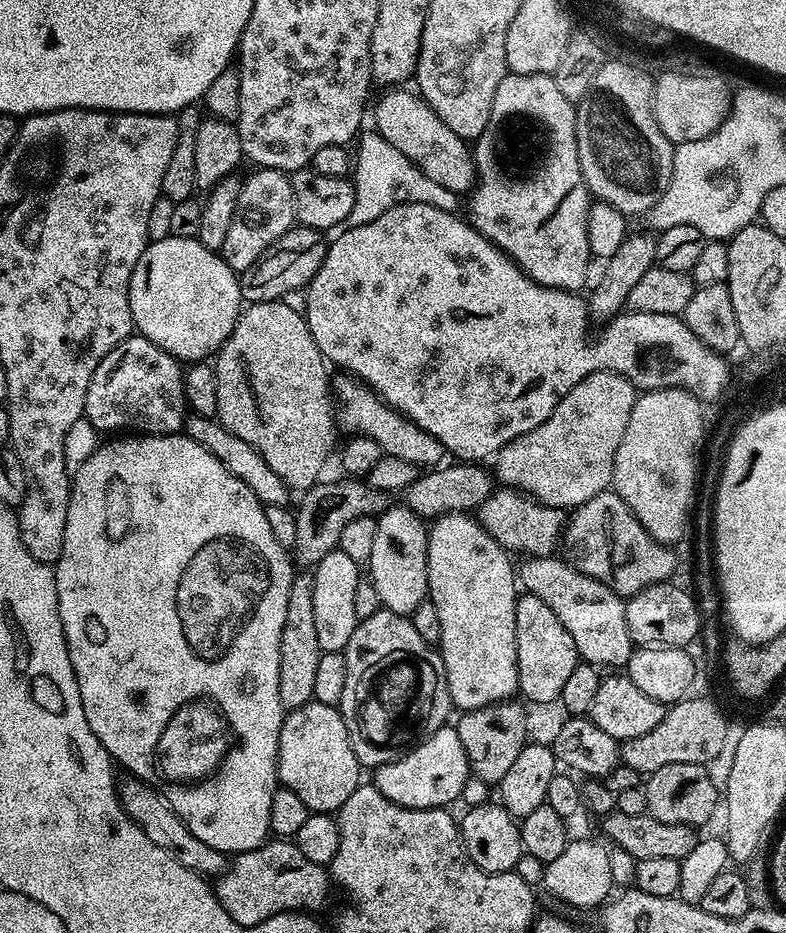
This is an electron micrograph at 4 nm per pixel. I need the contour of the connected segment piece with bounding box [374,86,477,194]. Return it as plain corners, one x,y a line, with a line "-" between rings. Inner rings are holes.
392,86
376,104
375,131
379,132
394,150
402,150
410,162
414,162
426,174
426,178
438,182
438,186
446,186
446,190
457,194
467,193
477,179
476,161
470,151
469,141
462,139
429,104
423,96
415,91
407,92
407,87

